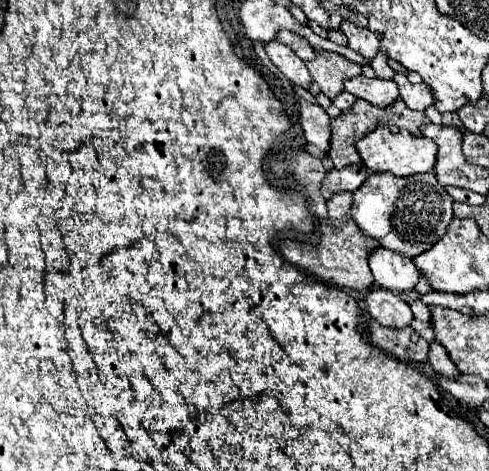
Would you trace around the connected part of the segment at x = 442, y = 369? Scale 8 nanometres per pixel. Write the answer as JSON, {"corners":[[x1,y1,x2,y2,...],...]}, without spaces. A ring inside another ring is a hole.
{"corners":[[430,342,430,352,428,352,428,362,434,368,436,374,444,374,448,378,458,376,458,368,454,366,454,362,450,360,446,348,440,342]]}

